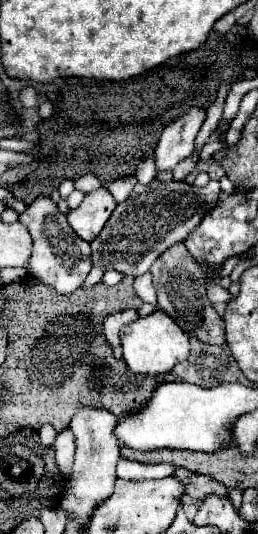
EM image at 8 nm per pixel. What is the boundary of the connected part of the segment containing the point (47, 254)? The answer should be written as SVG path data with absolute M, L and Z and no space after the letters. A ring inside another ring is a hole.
M36 198L24 214L20 214L20 224L26 224L32 240L34 240L34 256L30 256L28 268L30 276L42 280L44 284L52 286L60 294L70 294L78 290L84 284L84 278L88 276L92 268L92 250L90 244L84 242L76 232L72 232L70 224L66 222L66 216L58 210L56 202L50 198Z

